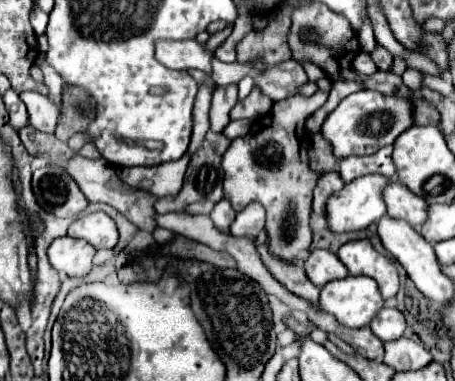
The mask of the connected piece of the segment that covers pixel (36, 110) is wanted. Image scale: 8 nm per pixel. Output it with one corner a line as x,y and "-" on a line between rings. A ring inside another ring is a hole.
24,91
20,99
28,107
28,123
44,133
54,133
58,121
58,107
38,91

